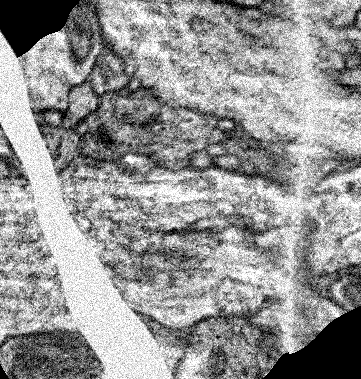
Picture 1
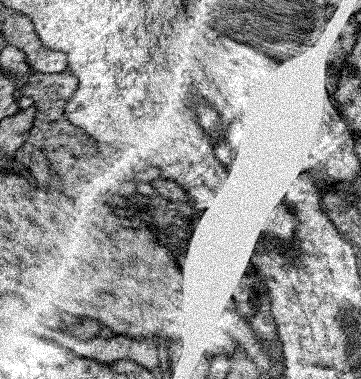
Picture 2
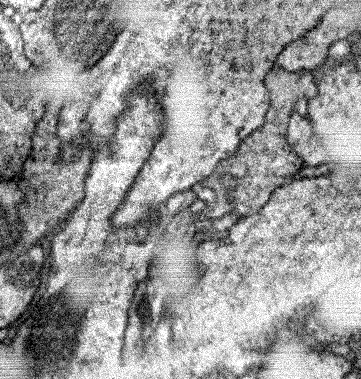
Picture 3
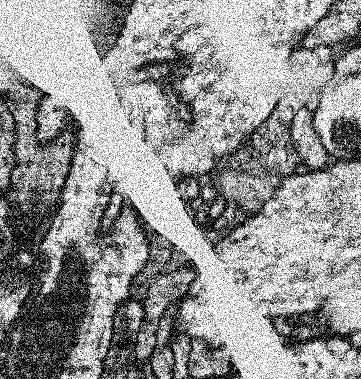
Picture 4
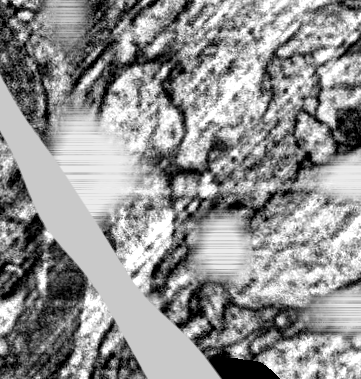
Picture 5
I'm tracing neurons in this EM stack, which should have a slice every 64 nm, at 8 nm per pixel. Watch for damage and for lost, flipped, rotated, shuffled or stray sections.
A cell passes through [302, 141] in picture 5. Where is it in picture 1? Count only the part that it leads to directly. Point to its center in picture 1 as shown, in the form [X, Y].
[83, 100]

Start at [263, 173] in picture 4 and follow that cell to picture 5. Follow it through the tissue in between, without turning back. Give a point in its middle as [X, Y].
[263, 164]

